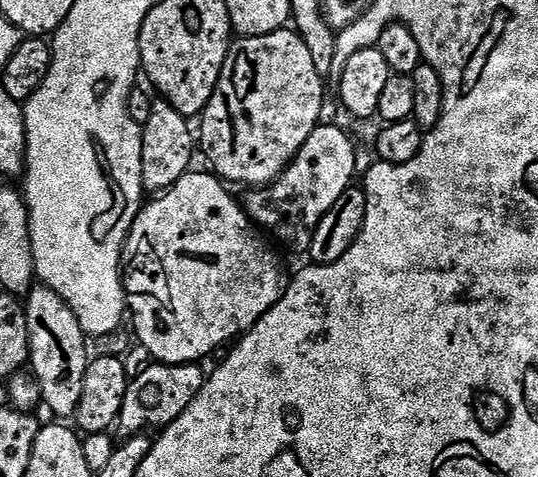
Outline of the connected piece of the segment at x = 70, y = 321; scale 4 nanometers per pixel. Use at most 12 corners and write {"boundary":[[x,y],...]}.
{"boundary":[[51,289],[24,297],[41,404],[76,417],[91,353]]}

